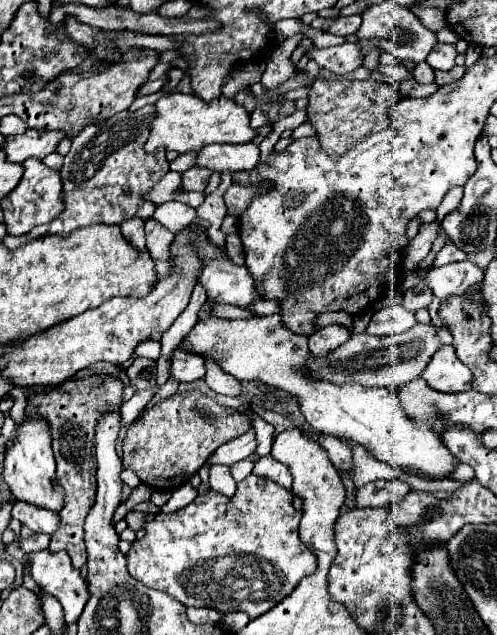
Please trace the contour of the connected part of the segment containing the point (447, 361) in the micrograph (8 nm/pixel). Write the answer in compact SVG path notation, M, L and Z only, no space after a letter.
M444 346L438 350L426 366L422 378L432 390L446 394L466 392L472 388L472 372L458 360L454 346Z

